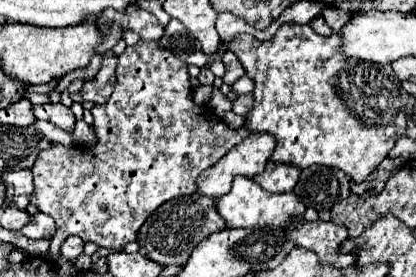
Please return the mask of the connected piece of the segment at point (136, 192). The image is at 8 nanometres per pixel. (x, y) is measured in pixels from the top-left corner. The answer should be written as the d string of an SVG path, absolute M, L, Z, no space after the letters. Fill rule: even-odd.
M138 41L118 57L114 91L108 103L94 105L92 113L92 129L96 133L94 145L64 147L54 143L44 149L32 165L34 193L30 203L56 221L56 237L50 241L52 255L60 253L62 241L70 235L78 235L84 243L92 241L104 249L124 251L128 243L136 241L138 229L162 203L192 195L196 191L196 177L248 137L244 127L228 129L224 121L214 119L216 113L212 109L194 105L188 65L178 61L174 53L158 49L158 43Z

